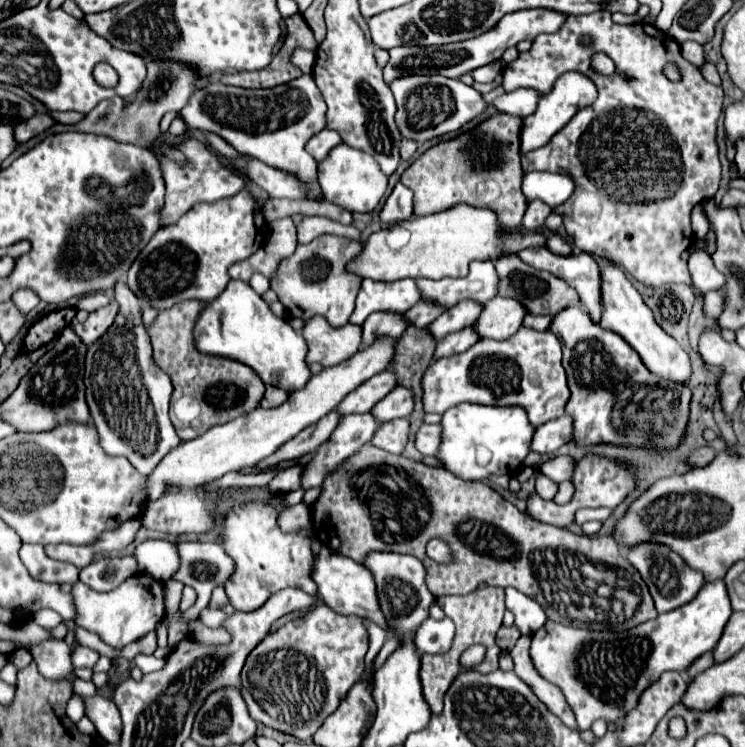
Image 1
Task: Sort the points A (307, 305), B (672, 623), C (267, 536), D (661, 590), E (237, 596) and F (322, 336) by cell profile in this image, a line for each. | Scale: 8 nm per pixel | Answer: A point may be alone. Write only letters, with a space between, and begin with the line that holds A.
A
B
C E
D
F

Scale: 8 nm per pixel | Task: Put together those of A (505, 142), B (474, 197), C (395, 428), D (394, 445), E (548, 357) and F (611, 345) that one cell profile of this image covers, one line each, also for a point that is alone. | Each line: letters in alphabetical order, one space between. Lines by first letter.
A B
C D
E
F

